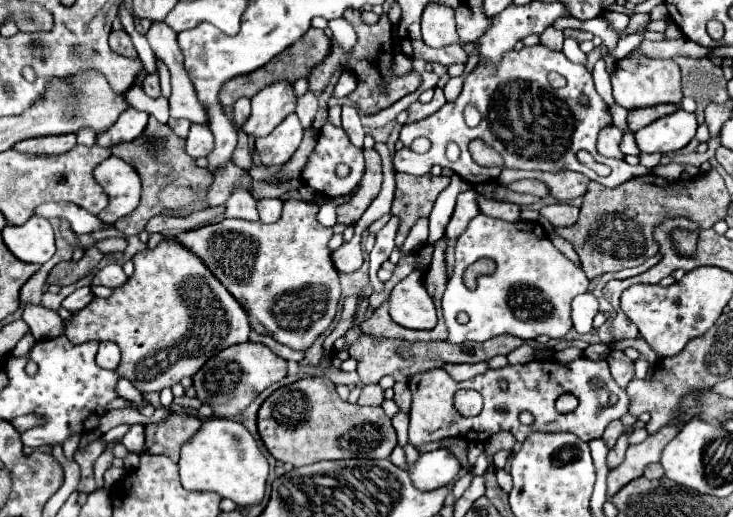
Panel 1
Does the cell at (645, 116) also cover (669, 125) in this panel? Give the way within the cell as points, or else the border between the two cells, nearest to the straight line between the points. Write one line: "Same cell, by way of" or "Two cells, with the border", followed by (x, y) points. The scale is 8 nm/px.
Two cells, with the border (634, 133), (652, 124), (655, 120), (660, 120), (663, 116), (673, 114), (673, 112), (680, 108)

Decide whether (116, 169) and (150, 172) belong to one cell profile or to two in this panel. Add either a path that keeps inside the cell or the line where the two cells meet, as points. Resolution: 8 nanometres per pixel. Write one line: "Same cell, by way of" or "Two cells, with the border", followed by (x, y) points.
Two cells, with the border (110, 155), (117, 156), (117, 158), (128, 162), (140, 176), (142, 182), (141, 201), (139, 206), (133, 211)

